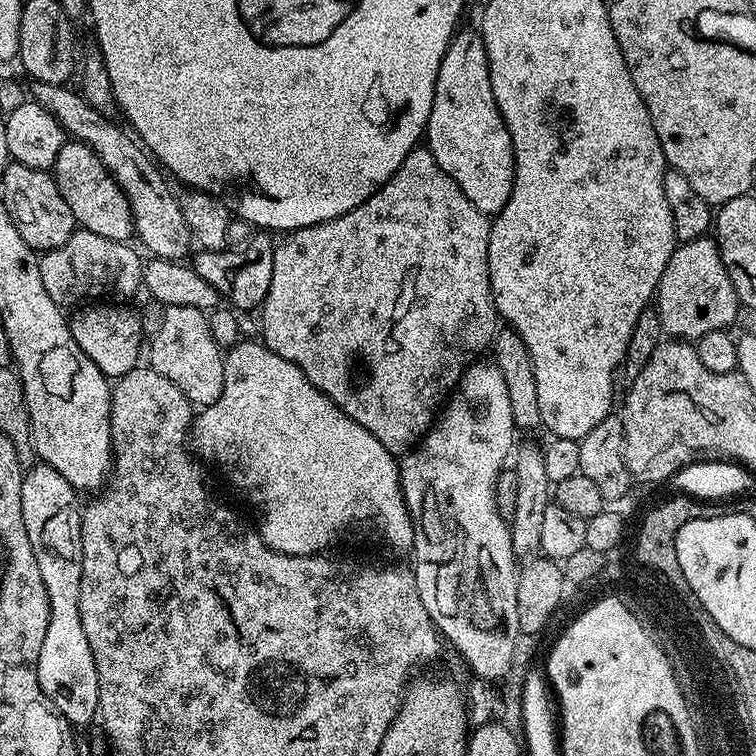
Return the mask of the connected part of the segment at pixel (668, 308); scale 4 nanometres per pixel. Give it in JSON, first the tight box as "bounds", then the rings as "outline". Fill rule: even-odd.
{"bounds":[654,236,742,342],"outline":[[[699,236],[696,240],[677,243],[666,270],[662,270],[660,285],[656,287],[654,307],[660,315],[660,327],[668,338],[695,342],[702,334],[731,329],[736,315],[742,312],[734,282],[726,274],[722,254],[715,239]]]}

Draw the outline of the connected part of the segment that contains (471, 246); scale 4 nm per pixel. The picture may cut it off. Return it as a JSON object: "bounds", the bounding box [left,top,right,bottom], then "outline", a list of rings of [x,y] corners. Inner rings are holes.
{"bounds":[259,146,498,454],"outline":[[[417,146],[398,166],[398,170],[389,180],[378,188],[362,206],[354,206],[346,214],[338,218],[330,218],[321,224],[311,224],[305,228],[295,229],[283,237],[284,240],[275,245],[274,274],[270,277],[270,290],[266,294],[259,309],[260,332],[262,343],[278,358],[286,358],[286,362],[294,362],[306,378],[322,394],[326,394],[344,413],[358,426],[370,430],[386,450],[393,454],[407,454],[428,435],[438,413],[445,407],[455,387],[464,376],[464,372],[477,359],[479,352],[489,351],[498,331],[498,313],[492,297],[490,274],[488,273],[488,229],[489,217],[462,194],[458,182],[438,166],[434,154],[427,147]]]}

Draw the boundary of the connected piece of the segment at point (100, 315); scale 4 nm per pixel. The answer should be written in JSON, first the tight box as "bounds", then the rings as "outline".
{"bounds":[68,302,144,378],"outline":[[[92,302],[87,306],[80,306],[70,316],[68,325],[74,334],[74,342],[102,370],[102,374],[115,378],[126,374],[141,363],[140,339],[144,336],[144,328],[140,325],[140,316],[132,308],[123,308],[120,302]]]}

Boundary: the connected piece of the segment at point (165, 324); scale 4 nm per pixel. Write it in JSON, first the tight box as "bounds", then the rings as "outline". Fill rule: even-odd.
{"bounds":[150,306,224,406],"outline":[[[194,306],[164,308],[162,314],[164,317],[161,318],[160,325],[156,328],[156,337],[152,340],[150,367],[158,370],[158,374],[162,374],[162,378],[170,378],[170,382],[174,382],[174,386],[178,386],[178,390],[182,390],[182,394],[186,394],[186,398],[193,406],[218,402],[224,381],[224,358],[222,349],[217,346],[214,337],[210,334],[207,315]]]}

